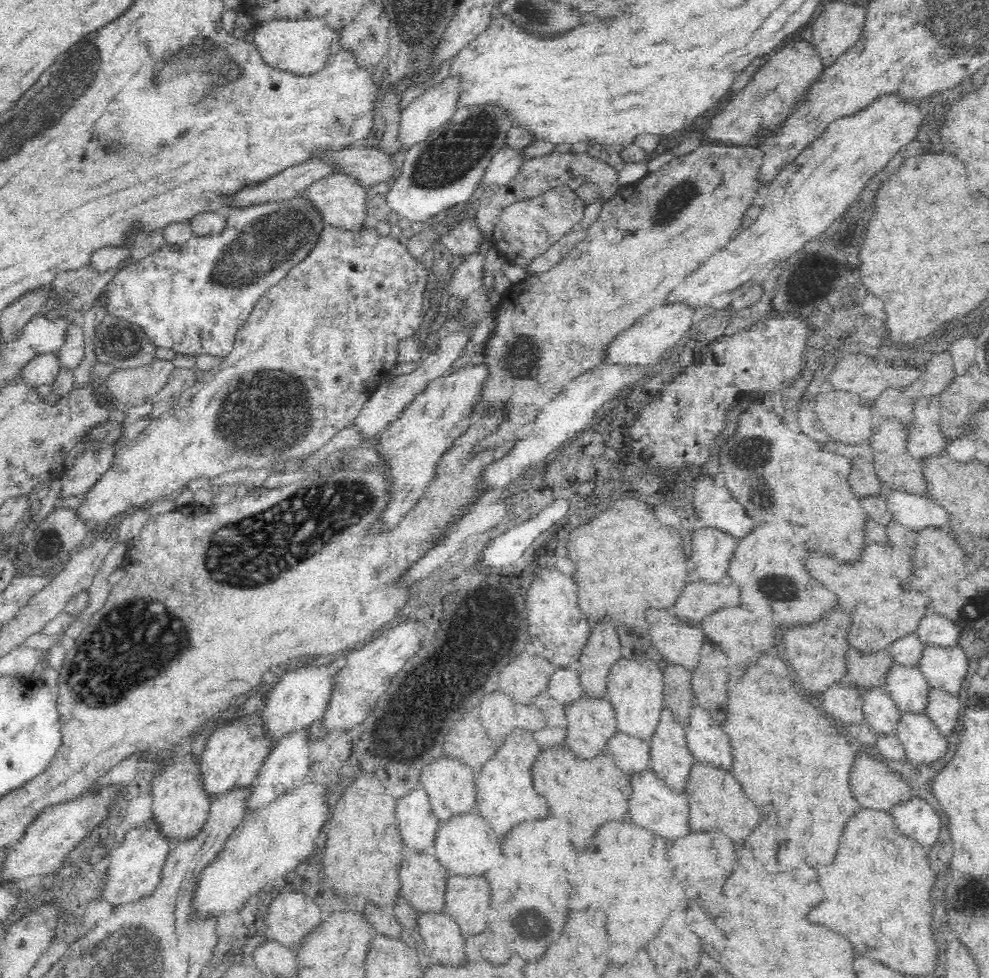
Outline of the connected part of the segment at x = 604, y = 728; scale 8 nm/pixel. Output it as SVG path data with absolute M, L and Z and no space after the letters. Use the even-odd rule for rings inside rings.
M580 694L566 706L566 744L580 757L605 758L605 744L617 730L615 712L604 697Z

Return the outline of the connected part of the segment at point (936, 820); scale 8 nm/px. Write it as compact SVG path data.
M911 796L906 802L898 802L888 814L902 834L912 836L924 846L932 846L939 838L943 815L927 796L921 800Z

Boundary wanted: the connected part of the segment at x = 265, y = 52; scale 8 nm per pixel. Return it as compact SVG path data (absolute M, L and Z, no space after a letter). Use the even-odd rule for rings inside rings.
M284 18L260 24L255 30L254 44L270 67L294 72L298 76L308 76L325 68L334 38L335 32L325 19Z

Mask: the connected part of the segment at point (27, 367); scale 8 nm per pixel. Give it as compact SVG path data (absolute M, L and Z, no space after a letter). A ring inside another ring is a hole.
M53 353L37 354L20 367L17 381L37 392L39 386L44 386L44 384L52 386L60 367Z

